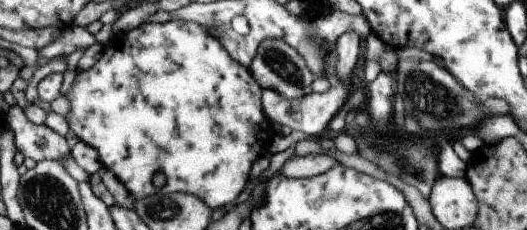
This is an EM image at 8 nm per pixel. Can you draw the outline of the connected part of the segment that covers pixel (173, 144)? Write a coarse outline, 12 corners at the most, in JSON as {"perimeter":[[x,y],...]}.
{"perimeter":[[142,23],[65,118],[136,199],[230,207],[277,135],[210,27]]}

